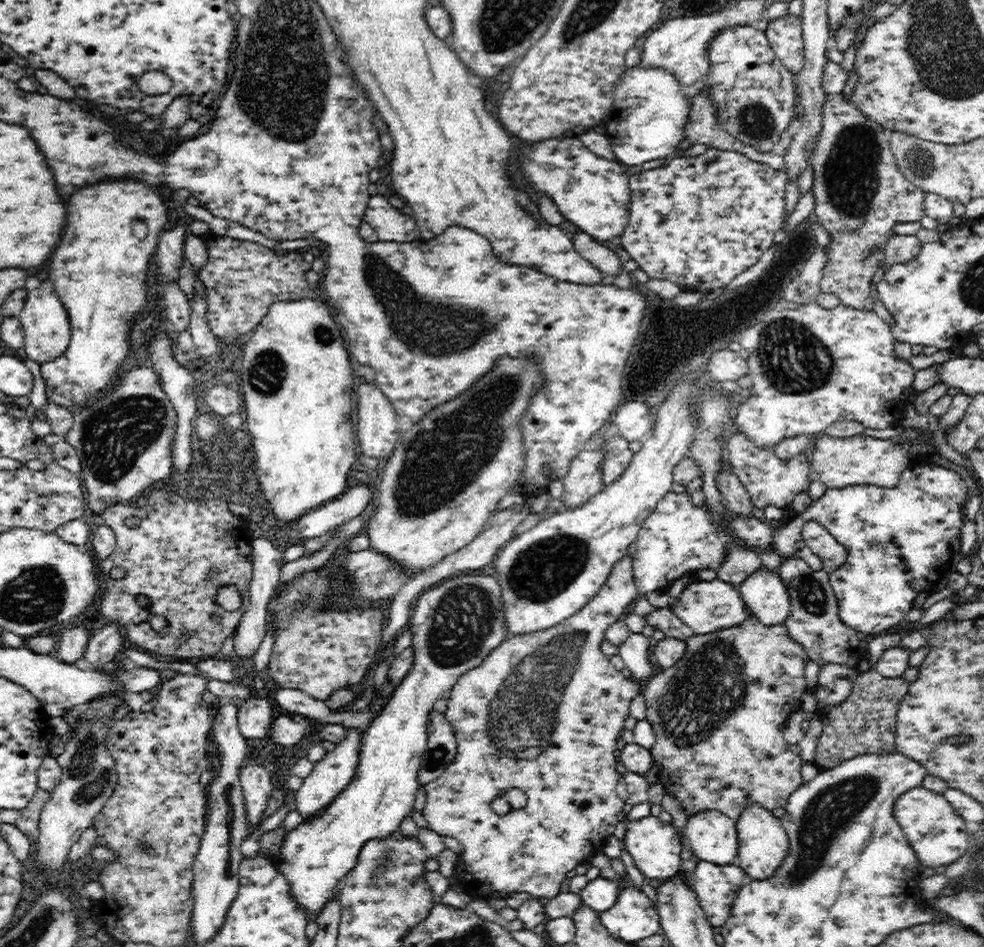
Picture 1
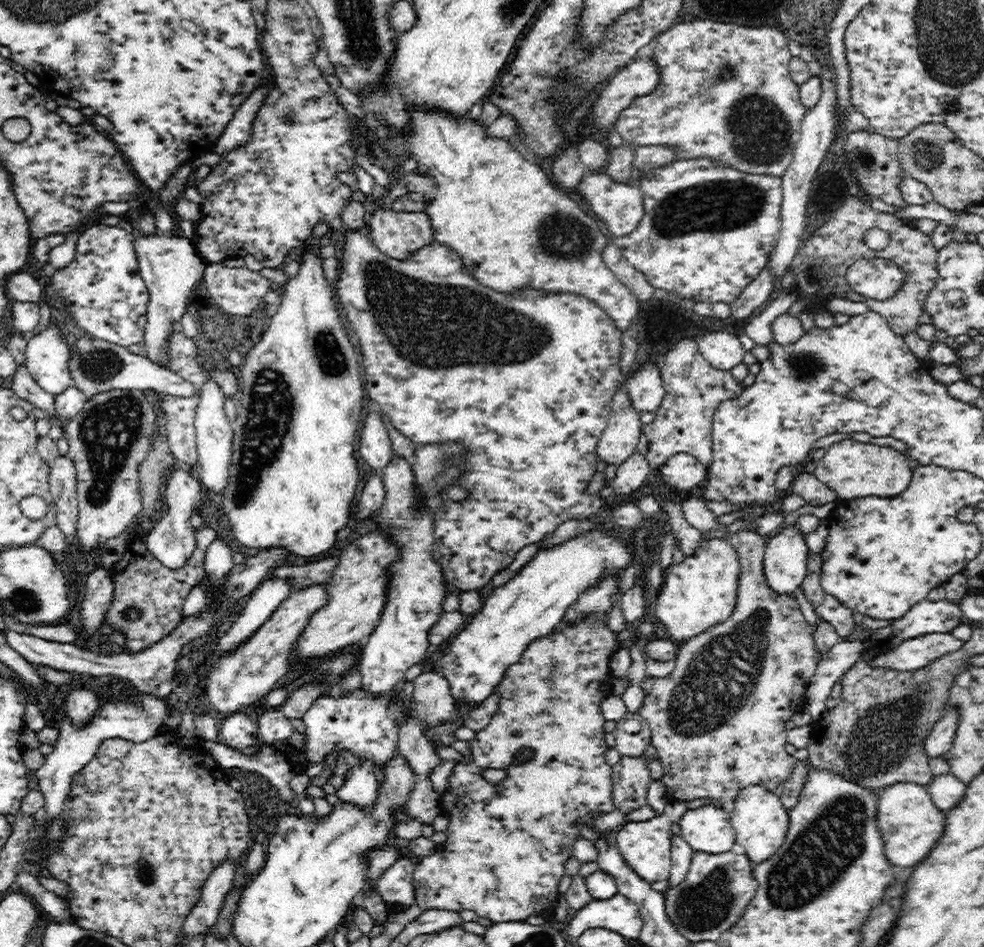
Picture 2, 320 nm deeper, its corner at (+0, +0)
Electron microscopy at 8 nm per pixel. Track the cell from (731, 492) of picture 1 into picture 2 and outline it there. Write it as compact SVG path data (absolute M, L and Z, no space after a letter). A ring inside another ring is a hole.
M742 531L733 536L738 553L738 562L740 563L740 576L737 591L737 602L733 613L728 620L715 624L704 632L689 638L683 644L677 657L675 658L674 670L664 678L656 680L652 690L644 697L642 706L637 710L641 718L646 721L647 727L651 732L651 744L656 748L658 759L663 768L661 777L662 784L671 801L698 800L698 798L709 798L715 800L715 805L726 812L733 811L735 800L738 793L747 786L760 785L767 791L772 791L784 782L792 774L795 762L792 755L786 753L784 744L788 743L787 729L785 722L790 720L794 714L806 709L807 701L805 699L805 690L809 684L809 678L817 671L818 661L821 659L813 637L815 627L812 627L802 615L800 606L794 596L783 596L772 591L770 585L766 583L764 577L764 558L766 542L760 534L751 531Z

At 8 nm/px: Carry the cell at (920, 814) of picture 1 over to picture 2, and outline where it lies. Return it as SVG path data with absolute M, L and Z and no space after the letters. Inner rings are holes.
M896 783L883 788L878 800L878 828L889 863L898 868L918 864L944 832L945 813L931 799L924 785Z

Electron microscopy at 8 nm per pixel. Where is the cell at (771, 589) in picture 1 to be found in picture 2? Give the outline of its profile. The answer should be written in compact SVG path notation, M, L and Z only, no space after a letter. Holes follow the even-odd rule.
M798 526L784 528L765 546L764 577L773 592L794 596L809 572L809 550Z

